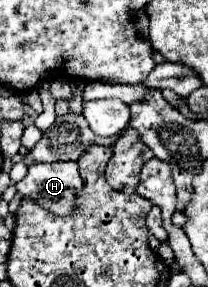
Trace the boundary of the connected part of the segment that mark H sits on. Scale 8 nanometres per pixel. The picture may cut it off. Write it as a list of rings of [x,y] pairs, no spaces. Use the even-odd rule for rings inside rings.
[[[34,162],[28,166],[28,174],[16,184],[22,196],[32,196],[42,208],[48,208],[56,216],[66,216],[74,210],[74,198],[82,192],[82,180],[76,162]]]

